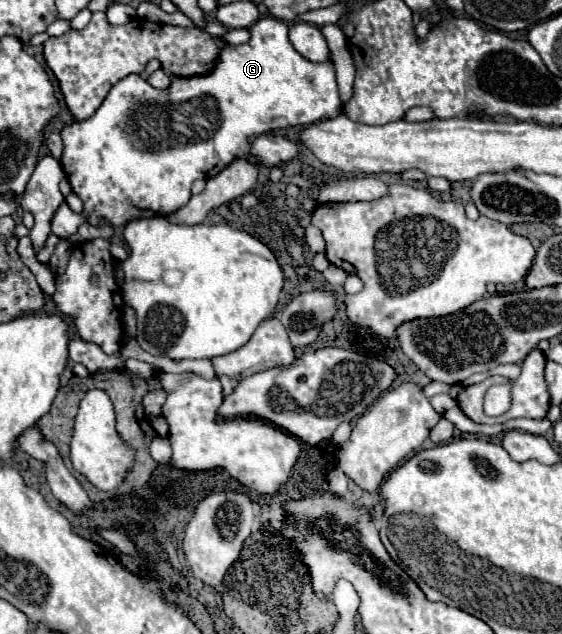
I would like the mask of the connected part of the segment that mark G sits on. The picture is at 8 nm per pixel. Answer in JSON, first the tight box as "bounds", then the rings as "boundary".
{"bounds":[61,18,343,226],"boundary":[[[261,18],[255,22],[253,28],[249,28],[251,32],[251,40],[247,44],[241,46],[227,46],[221,50],[213,72],[209,72],[207,76],[193,76],[193,78],[171,78],[171,86],[167,90],[157,90],[153,88],[147,80],[143,80],[141,76],[127,76],[123,80],[119,80],[119,84],[115,84],[109,92],[109,96],[103,100],[103,104],[97,108],[97,112],[83,120],[83,122],[75,122],[71,126],[65,126],[61,130],[63,142],[65,142],[65,150],[63,150],[63,158],[61,158],[61,166],[67,174],[67,180],[73,188],[73,192],[85,202],[85,210],[83,214],[89,216],[89,224],[97,226],[99,218],[105,218],[109,224],[113,226],[125,226],[129,220],[135,218],[153,218],[153,216],[169,216],[175,214],[179,208],[183,208],[189,198],[191,198],[191,184],[197,178],[213,178],[217,176],[227,164],[231,164],[235,158],[249,154],[249,138],[251,136],[259,136],[277,128],[289,128],[289,126],[309,126],[315,124],[319,120],[325,118],[335,118],[337,114],[341,114],[343,104],[339,100],[339,92],[337,92],[337,82],[335,82],[335,68],[331,62],[325,64],[315,64],[309,62],[307,58],[303,58],[291,44],[289,40],[289,24],[283,20],[275,20],[275,18]]]}

